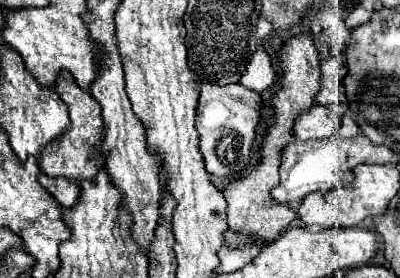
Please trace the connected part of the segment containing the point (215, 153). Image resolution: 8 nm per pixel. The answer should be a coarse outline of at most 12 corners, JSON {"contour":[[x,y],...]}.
{"contour":[[202,84],[200,152],[216,178],[252,158],[262,96]]}

